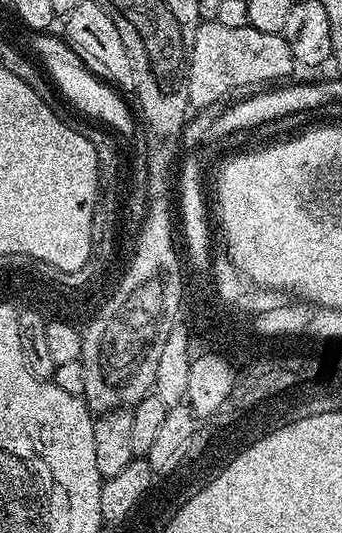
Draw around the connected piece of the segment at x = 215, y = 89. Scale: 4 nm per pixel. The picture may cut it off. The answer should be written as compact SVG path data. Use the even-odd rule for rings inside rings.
M205 21L200 24L197 35L193 39L193 51L191 61L187 65L187 86L189 87L190 108L207 109L215 105L226 93L234 89L247 89L250 85L263 87L269 83L279 83L282 77L287 77L291 69L296 68L293 55L289 51L289 43L285 43L282 33L270 33L269 31L257 31L250 25L245 27L221 27L216 21Z

